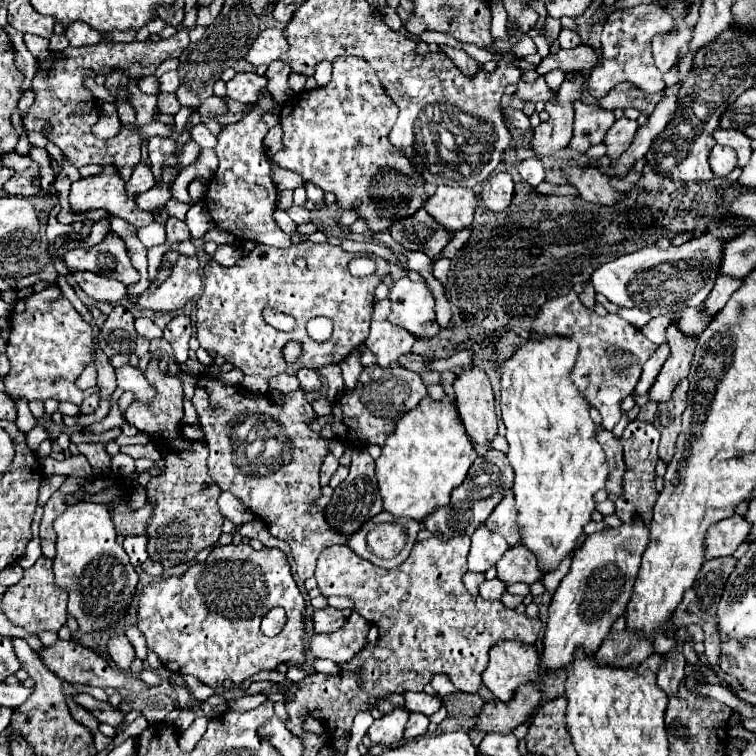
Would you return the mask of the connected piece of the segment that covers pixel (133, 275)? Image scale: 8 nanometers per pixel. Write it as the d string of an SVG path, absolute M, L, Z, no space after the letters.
M113 232L93 248L75 248L65 254L65 264L69 272L95 272L101 276L111 276L125 286L139 282L139 272L133 268L125 242L117 238Z

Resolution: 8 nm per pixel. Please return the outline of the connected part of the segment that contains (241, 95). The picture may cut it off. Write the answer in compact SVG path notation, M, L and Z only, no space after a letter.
M239 72L235 74L233 80L227 82L225 98L231 98L243 104L253 104L259 98L259 90L265 86L267 86L265 76L259 76L257 72Z

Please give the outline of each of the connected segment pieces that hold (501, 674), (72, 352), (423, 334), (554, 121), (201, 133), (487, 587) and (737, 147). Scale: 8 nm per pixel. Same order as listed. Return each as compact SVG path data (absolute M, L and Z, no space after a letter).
M501 640L491 648L483 682L501 702L509 702L519 686L539 678L539 652L533 644Z
M47 286L41 292L17 300L9 320L11 330L7 342L7 358L11 362L11 374L3 380L7 396L13 400L27 398L29 402L53 398L57 402L67 400L81 406L87 396L99 392L97 386L87 390L79 390L75 386L77 376L89 362L93 362L91 326L79 316L73 304L61 296L59 286Z
M407 276L395 280L389 286L389 300L391 324L409 330L417 338L433 338L439 332L435 320L435 298L423 278L419 282L411 282Z
M579 72L575 80L565 80L559 88L557 102L547 102L545 110L549 112L549 120L541 122L533 128L533 136L529 138L529 146L539 156L551 156L559 148L565 148L573 136L573 100L581 96L583 74Z
M203 124L193 126L193 130L191 130L191 138L193 138L201 148L213 148L213 146L217 144L217 138L215 138Z
M493 578L493 580L485 580L479 588L479 596L485 598L485 600L497 600L501 598L505 592L505 584L499 582L499 578Z
M719 128L719 130L715 132L715 140L717 140L717 144L731 146L731 148L737 152L737 156L739 156L739 166L741 166L741 168L749 162L749 158L751 158L751 138L747 138L743 132Z

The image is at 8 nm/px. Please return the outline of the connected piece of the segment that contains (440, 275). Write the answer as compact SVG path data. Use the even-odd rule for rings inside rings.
M437 260L435 262L435 266L433 266L433 272L435 272L435 280L439 280L441 282L441 286L445 288L447 286L447 274L449 274L449 260Z

